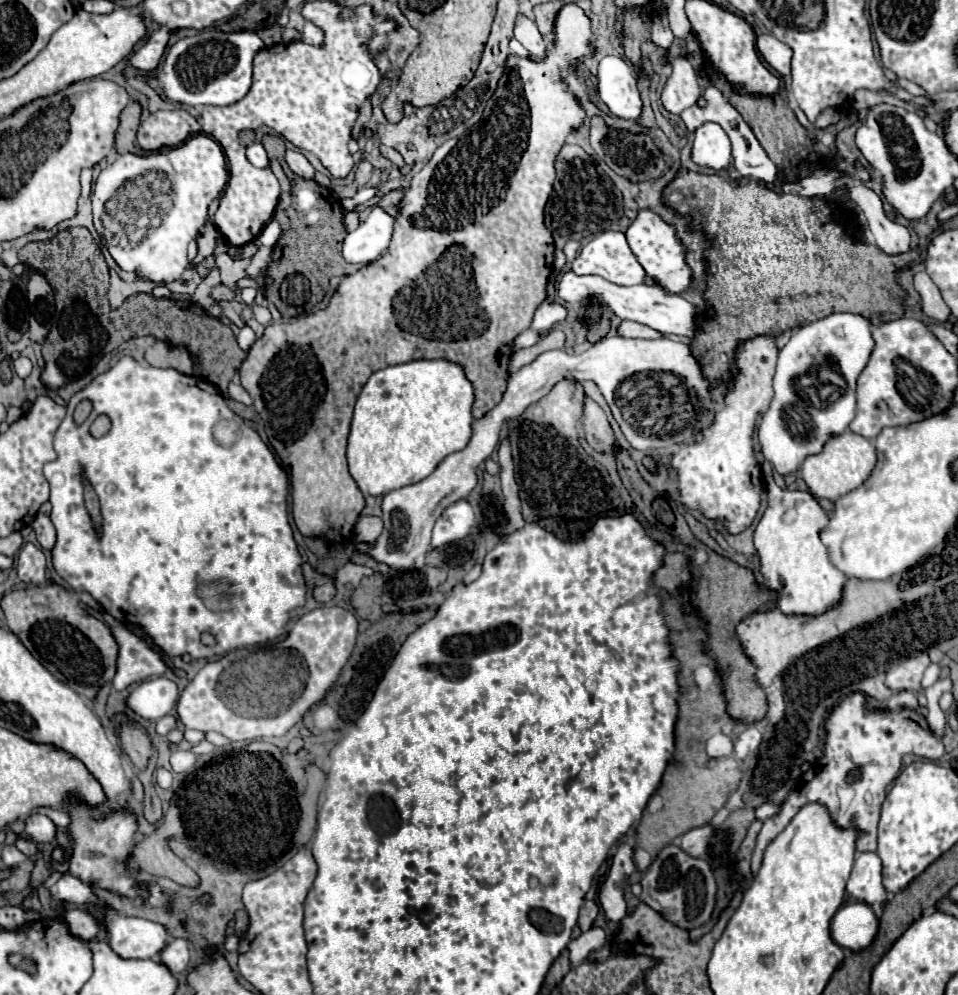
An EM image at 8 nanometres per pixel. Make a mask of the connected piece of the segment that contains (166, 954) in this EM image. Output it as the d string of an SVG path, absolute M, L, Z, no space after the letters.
M170 939L166 947L160 951L160 963L170 967L172 975L180 975L186 971L192 949L186 939Z

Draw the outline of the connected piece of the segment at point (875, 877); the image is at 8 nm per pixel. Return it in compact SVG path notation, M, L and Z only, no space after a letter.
M858 853L846 891L868 905L884 903L888 899L882 885L882 861L876 853Z

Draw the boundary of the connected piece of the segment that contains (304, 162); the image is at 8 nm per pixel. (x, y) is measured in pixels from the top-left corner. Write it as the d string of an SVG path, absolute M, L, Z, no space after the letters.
M288 149L288 151L286 151L286 163L288 163L288 167L290 167L298 177L304 179L312 179L312 177L314 177L314 167L308 163L308 159L306 159L302 153Z

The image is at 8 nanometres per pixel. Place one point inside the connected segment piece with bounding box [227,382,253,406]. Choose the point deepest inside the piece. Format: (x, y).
(236, 391)

